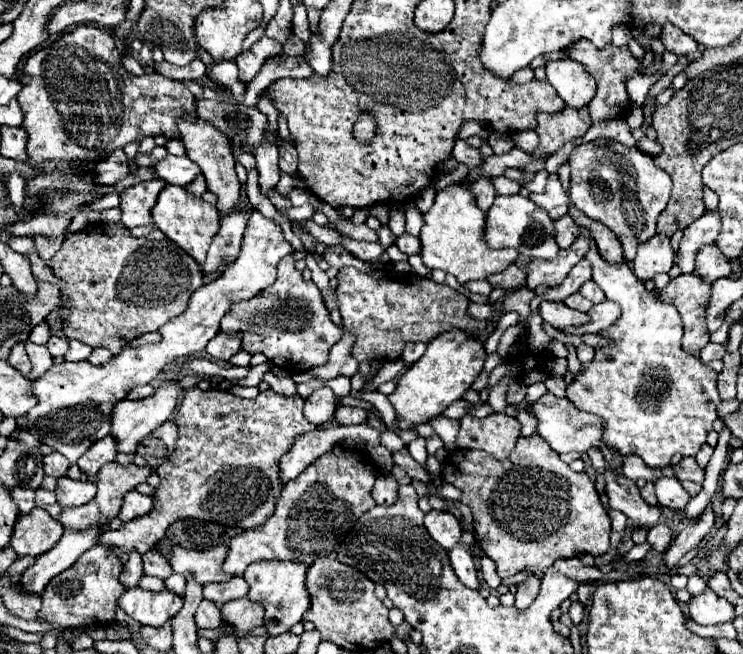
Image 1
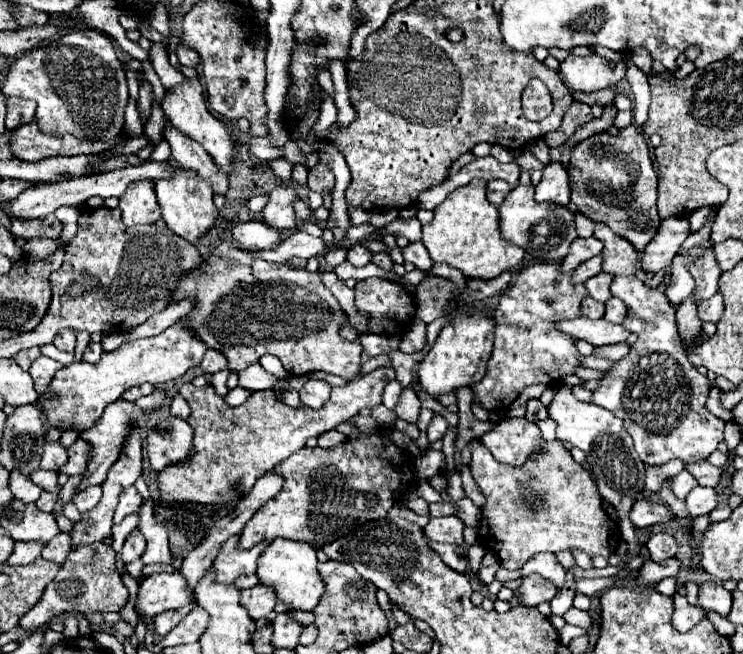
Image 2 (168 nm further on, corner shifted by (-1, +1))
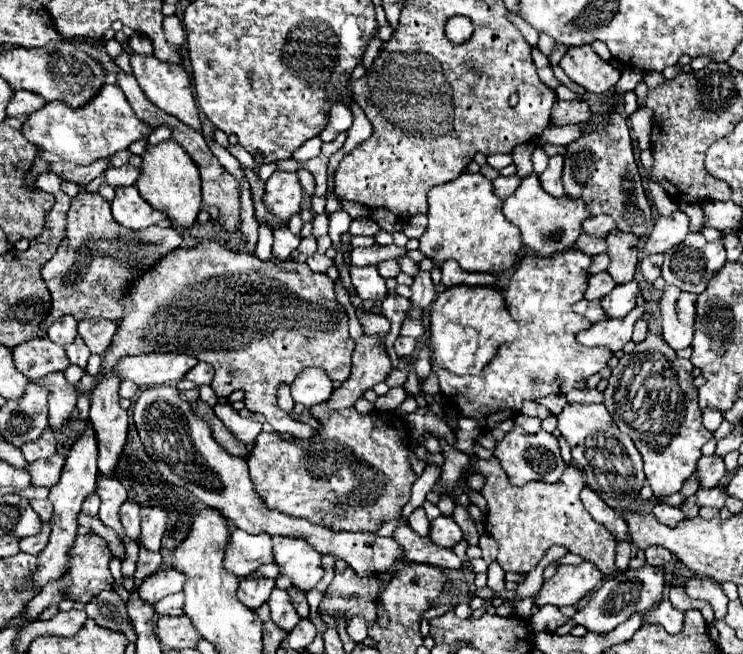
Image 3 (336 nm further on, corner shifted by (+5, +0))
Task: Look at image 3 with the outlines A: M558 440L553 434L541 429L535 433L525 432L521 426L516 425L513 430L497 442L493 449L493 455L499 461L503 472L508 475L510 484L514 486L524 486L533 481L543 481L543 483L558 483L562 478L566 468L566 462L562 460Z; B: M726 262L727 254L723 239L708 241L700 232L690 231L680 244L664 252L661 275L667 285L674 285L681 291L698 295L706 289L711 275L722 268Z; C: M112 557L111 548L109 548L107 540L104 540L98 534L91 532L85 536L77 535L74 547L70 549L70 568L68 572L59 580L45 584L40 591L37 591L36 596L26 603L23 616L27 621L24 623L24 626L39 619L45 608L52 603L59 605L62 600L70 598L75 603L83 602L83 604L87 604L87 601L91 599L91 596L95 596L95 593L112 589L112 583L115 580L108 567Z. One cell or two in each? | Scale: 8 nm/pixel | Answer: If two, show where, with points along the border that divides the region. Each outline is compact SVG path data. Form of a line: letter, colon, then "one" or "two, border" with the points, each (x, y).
A: one
B: one
C: one

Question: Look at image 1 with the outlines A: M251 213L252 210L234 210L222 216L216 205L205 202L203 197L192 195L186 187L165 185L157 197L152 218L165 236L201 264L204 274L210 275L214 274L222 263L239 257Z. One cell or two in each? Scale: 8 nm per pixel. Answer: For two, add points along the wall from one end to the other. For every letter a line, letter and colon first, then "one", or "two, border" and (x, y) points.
A: two, border (223, 216), (219, 220), (219, 229), (207, 248), (203, 264)

